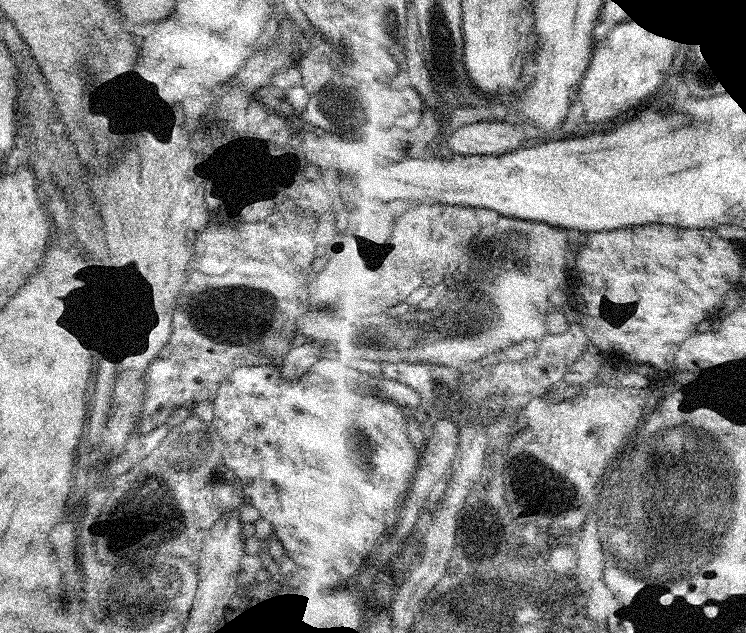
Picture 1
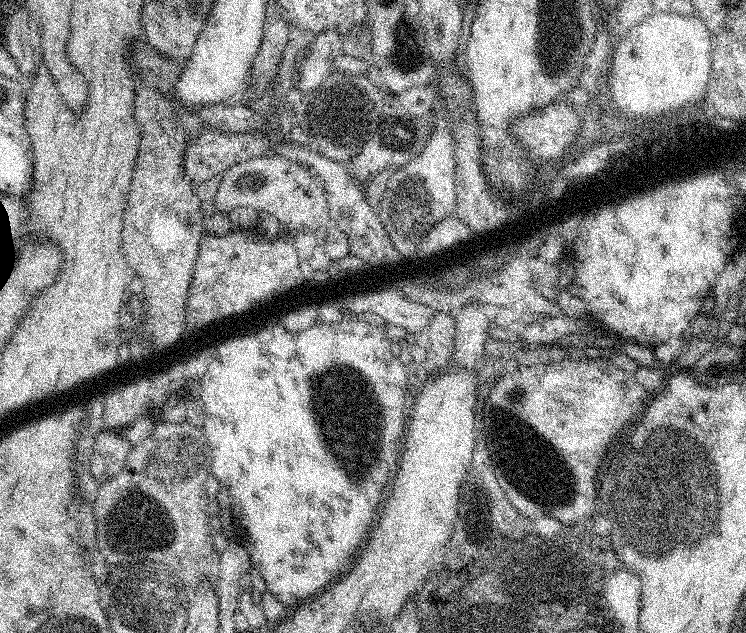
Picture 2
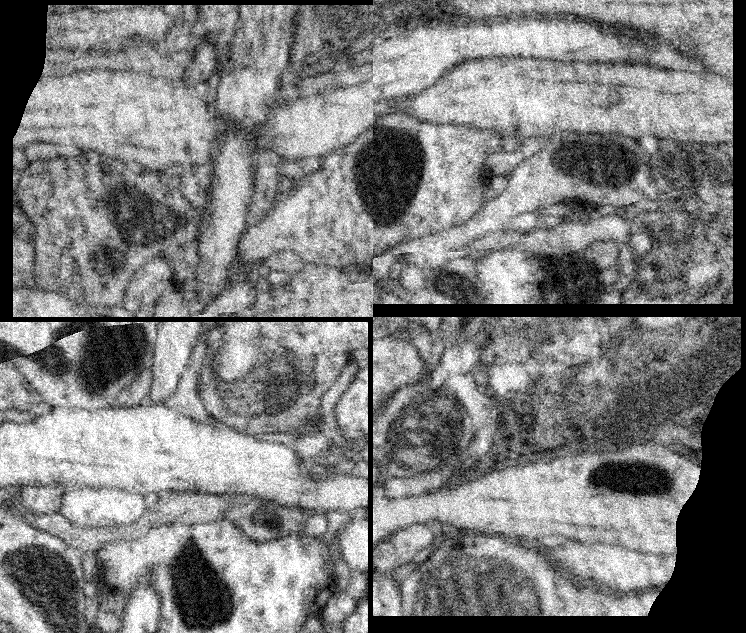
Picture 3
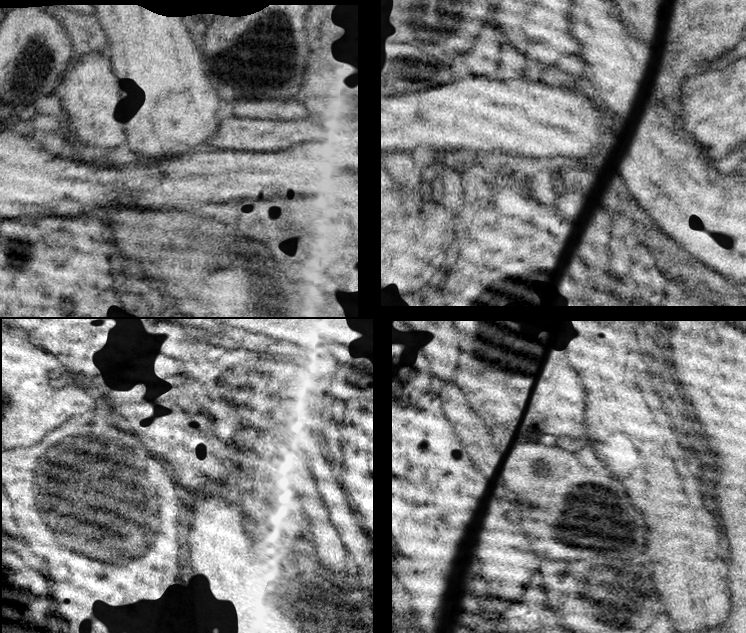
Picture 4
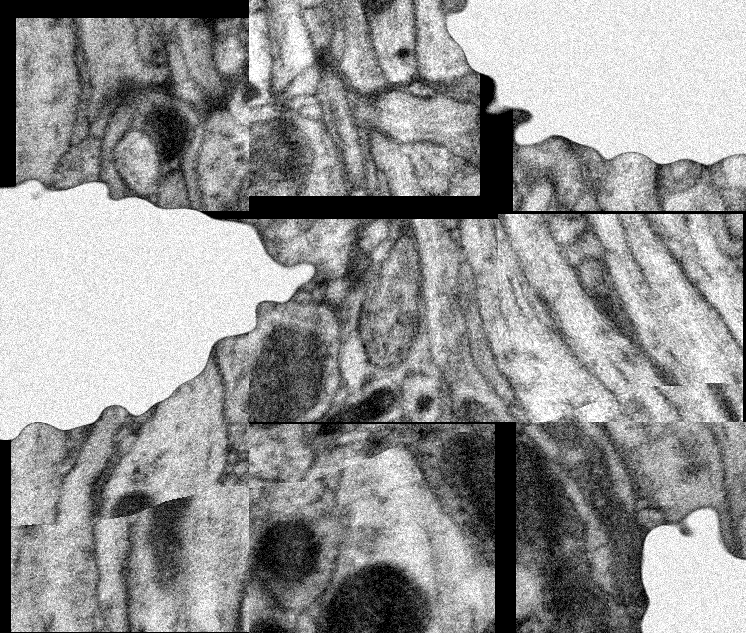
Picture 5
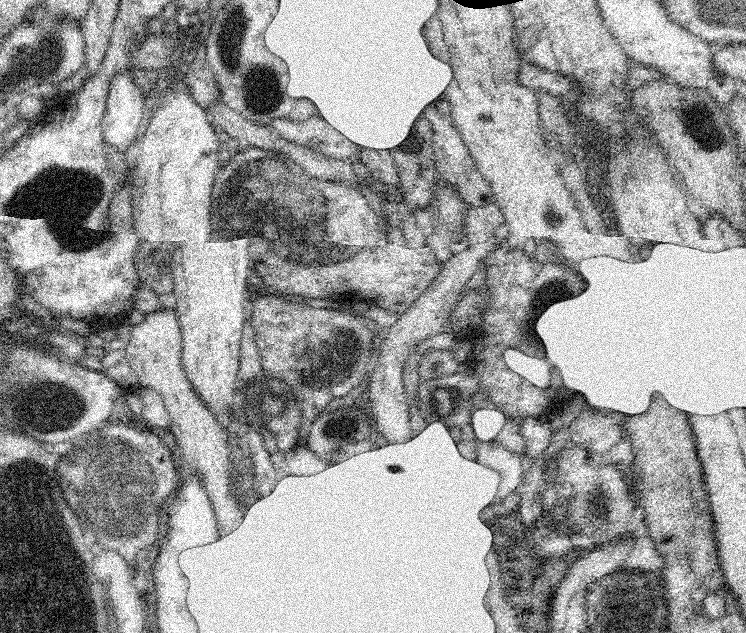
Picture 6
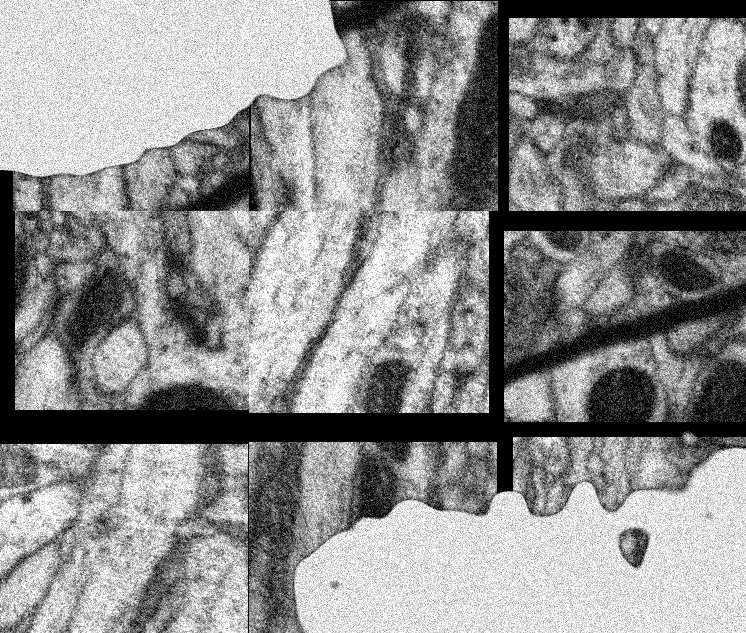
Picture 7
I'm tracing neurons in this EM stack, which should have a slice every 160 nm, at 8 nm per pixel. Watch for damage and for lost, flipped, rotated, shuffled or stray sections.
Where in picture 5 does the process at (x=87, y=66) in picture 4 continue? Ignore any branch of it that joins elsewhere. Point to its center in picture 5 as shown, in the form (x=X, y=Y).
(x=136, y=156)

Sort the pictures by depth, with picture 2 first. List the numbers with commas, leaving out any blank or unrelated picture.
2, 1, 4, 3, 6, 7, 5

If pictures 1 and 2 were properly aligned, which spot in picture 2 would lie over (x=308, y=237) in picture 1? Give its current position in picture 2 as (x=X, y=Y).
(x=303, y=249)

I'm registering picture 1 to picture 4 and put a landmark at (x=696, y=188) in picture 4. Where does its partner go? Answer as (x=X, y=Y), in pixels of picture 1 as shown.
(x=34, y=201)

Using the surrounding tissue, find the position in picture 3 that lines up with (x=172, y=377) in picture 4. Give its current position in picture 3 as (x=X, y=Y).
(x=378, y=508)

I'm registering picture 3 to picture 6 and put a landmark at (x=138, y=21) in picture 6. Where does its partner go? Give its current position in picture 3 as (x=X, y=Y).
(x=37, y=474)

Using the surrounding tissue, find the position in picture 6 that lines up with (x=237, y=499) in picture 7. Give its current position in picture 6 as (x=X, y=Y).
(x=483, y=67)

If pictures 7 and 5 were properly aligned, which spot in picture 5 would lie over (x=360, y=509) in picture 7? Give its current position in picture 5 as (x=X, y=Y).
(x=706, y=464)

